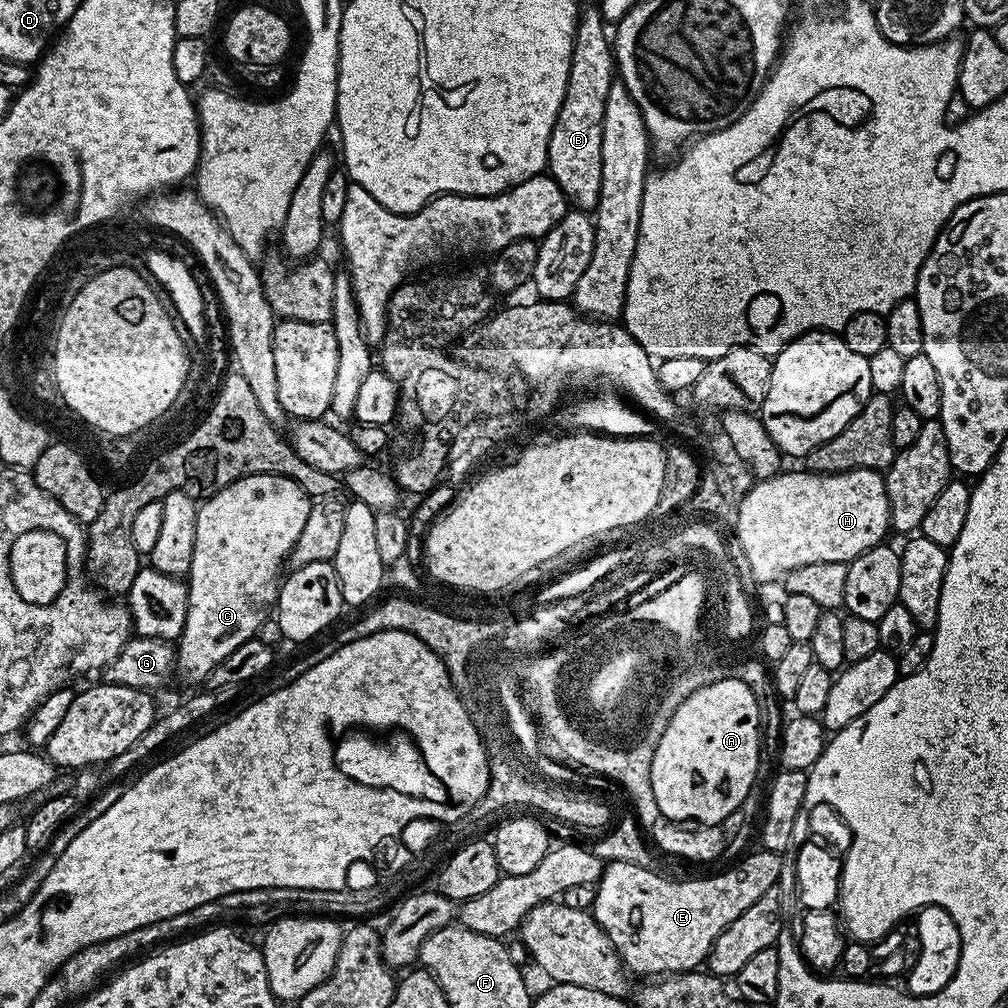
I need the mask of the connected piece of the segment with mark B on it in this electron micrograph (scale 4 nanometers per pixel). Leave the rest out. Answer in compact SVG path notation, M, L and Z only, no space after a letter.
M585 7L580 19L576 22L576 40L572 44L572 61L570 74L566 82L566 94L562 98L562 106L558 110L558 118L554 122L554 130L548 139L547 175L558 182L558 186L567 196L569 205L576 210L595 209L602 186L602 130L606 114L606 94L610 94L610 86L614 82L614 48L610 43L610 32L606 29L604 15L599 7Z

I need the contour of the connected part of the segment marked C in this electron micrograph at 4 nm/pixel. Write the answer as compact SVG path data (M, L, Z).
M243 476L240 480L235 480L230 486L226 486L222 491L214 493L213 496L207 497L197 507L196 510L196 533L194 534L194 562L186 577L188 585L188 613L186 614L186 626L178 641L178 651L176 654L175 671L188 684L203 685L209 674L214 670L214 666L218 666L218 662L222 662L226 658L226 654L230 654L234 650L238 650L238 646L242 646L242 642L253 639L257 635L256 632L264 624L264 619L269 619L270 613L273 611L276 603L276 594L278 591L278 577L281 575L280 564L287 561L288 556L292 552L294 542L298 542L298 534L302 534L302 526L306 526L306 518L310 514L310 506L312 500L303 492L300 487L290 478L285 476Z

